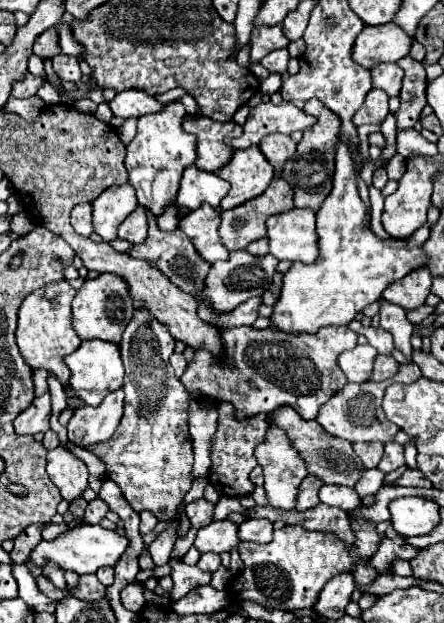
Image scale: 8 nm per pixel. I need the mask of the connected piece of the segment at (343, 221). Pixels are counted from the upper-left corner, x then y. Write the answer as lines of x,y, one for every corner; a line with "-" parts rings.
339,134
335,144
335,176
333,176
333,190
323,202
321,210
317,212
317,234
319,234
319,256
313,264
299,264
295,262
287,274
283,276
281,294
273,306
273,314
269,316
269,326
287,332
287,334
315,334
315,330
325,326
347,326
357,312
361,312
365,306
375,302
381,292
387,288
387,284
401,280
405,274
409,274
413,268
425,266
427,258
421,248
407,246
401,240
389,240
383,242
377,236
371,234
367,222
367,208
359,198
357,188
357,176
359,168
353,160
351,144
345,136

